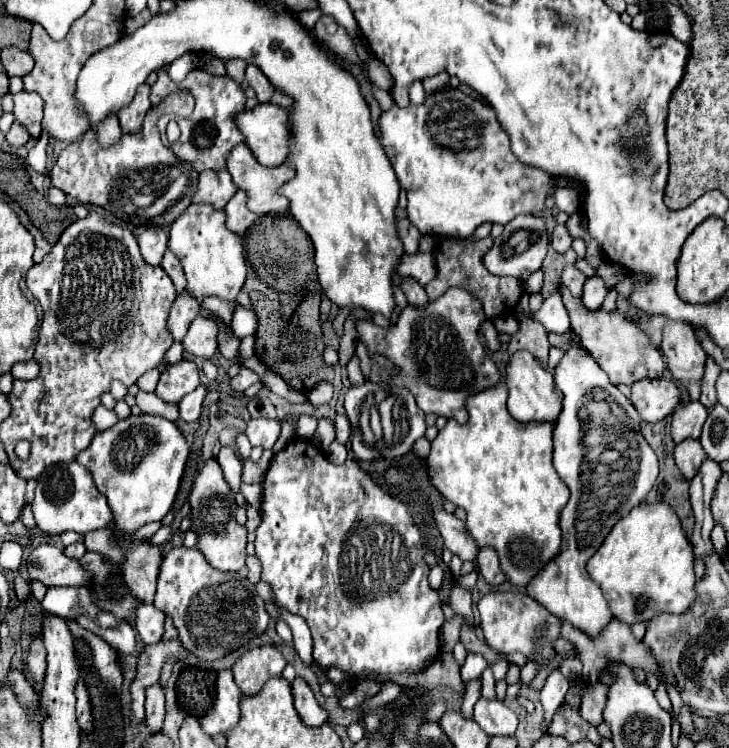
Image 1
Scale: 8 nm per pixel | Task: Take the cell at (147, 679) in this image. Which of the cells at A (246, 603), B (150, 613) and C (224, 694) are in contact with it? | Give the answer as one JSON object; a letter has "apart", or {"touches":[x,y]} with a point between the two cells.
{"A":{"touches":[182,645]},"B":{"touches":[152,643]},"C":"apart"}

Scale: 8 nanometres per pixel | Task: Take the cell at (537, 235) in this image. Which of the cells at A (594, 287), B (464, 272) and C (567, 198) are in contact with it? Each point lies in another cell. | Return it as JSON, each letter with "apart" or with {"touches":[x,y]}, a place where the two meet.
{"A":"apart","B":{"touches":[495,274]},"C":"apart"}

